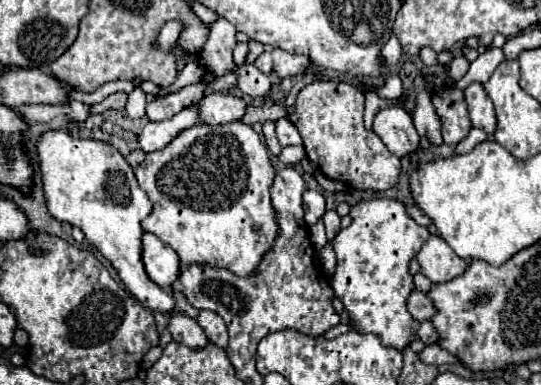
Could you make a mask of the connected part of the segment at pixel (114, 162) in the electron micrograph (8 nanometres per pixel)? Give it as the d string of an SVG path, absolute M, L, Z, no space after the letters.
M48 130L38 142L38 152L50 214L60 222L78 226L86 240L114 266L126 290L146 308L164 314L172 312L172 296L148 278L142 264L144 230L140 222L152 212L152 204L138 186L134 170L124 156L110 144L78 140L64 130Z

